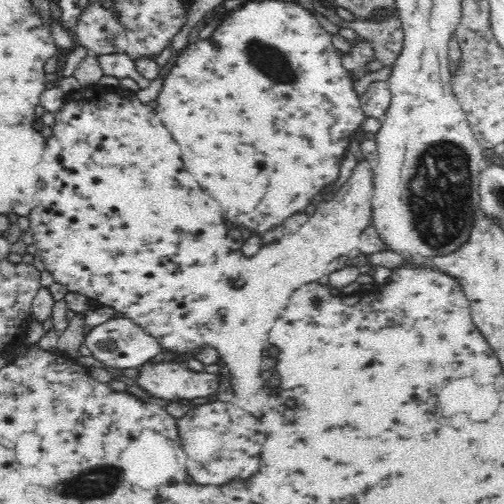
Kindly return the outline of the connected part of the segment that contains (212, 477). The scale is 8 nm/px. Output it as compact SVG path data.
M230 398L211 399L208 403L190 405L184 416L176 419L182 452L188 454L188 476L196 484L226 485L230 480L244 480L258 472L259 455L265 434L260 436L262 424L251 413L245 412Z

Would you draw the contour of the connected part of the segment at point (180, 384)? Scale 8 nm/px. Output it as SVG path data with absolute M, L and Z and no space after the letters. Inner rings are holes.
M146 362L139 368L136 384L150 396L167 401L182 401L200 397L217 397L220 377L202 371L202 384L196 384L196 372L180 362Z

